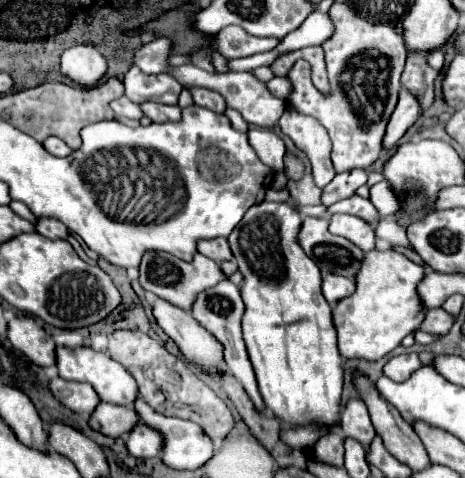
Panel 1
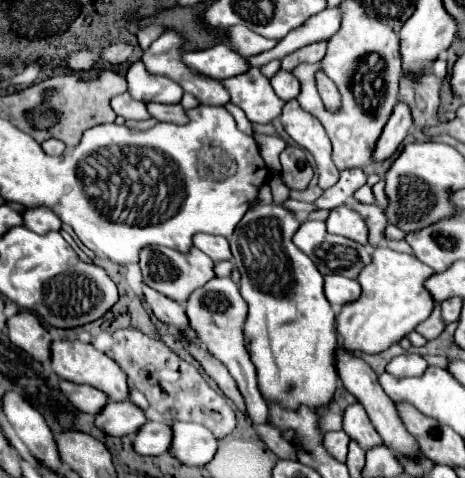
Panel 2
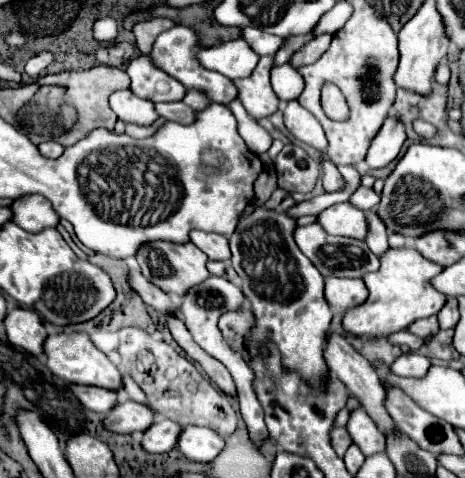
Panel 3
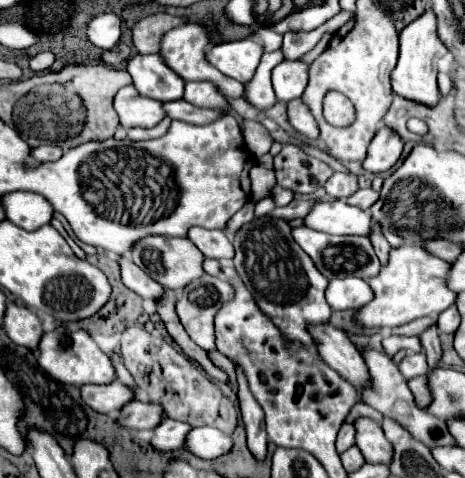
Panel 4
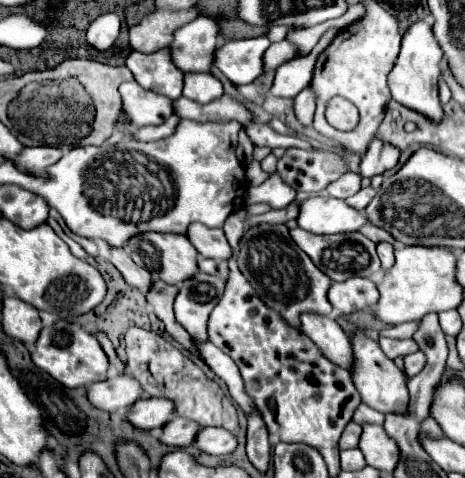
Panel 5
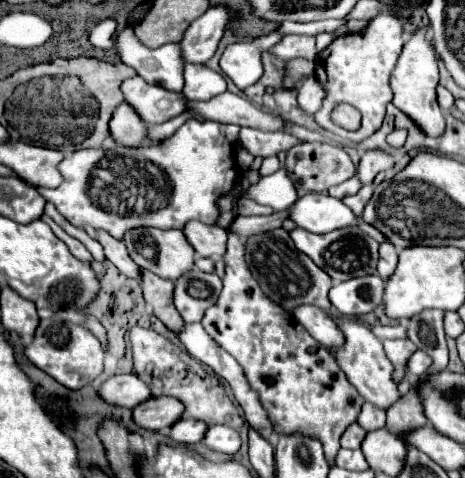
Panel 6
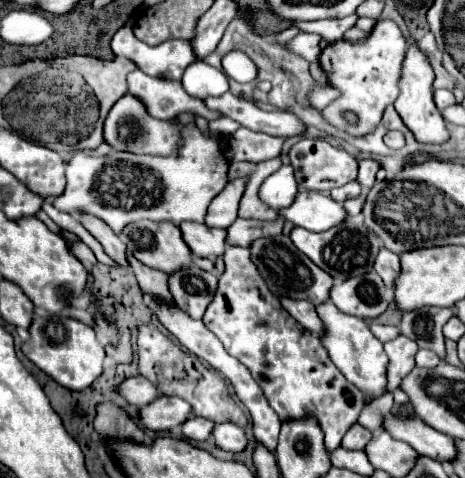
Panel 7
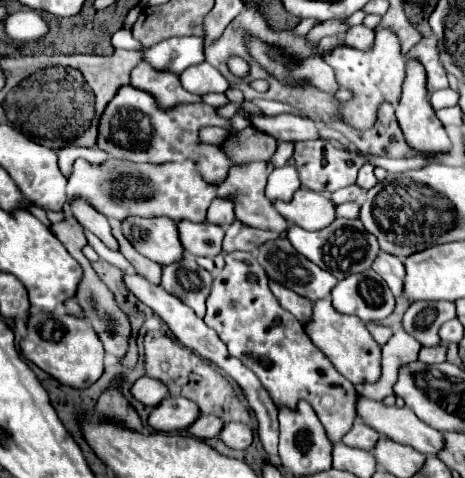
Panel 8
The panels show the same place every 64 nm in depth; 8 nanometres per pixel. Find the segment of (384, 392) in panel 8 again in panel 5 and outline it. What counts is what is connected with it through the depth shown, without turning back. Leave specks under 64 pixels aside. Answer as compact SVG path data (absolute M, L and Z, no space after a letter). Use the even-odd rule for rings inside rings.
M380 338L380 348L384 350L384 354L390 360L394 360L398 356L408 356L418 350L414 340L394 340L394 338Z

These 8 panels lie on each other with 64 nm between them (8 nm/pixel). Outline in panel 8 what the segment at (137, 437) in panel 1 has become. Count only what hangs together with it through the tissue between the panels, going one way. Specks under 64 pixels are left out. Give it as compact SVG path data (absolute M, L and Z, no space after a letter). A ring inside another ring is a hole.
M200 416L196 424L188 428L188 432L196 438L214 438L220 434L222 426L224 426L224 420L220 420L218 416Z

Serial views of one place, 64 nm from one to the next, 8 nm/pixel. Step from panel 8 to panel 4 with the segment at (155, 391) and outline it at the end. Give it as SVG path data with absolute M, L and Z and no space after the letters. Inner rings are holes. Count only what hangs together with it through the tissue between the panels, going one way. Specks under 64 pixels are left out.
M114 380L110 384L102 384L102 386L88 384L88 386L82 386L80 390L82 390L84 402L102 414L108 414L112 410L120 410L122 406L126 406L134 398L134 390L128 388L126 384L122 384L120 380Z

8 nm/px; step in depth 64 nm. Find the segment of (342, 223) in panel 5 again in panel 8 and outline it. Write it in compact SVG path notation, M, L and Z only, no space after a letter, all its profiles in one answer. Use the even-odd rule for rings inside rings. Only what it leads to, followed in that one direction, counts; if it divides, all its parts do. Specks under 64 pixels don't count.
M304 186L294 192L290 202L274 200L272 204L288 222L298 224L306 230L320 230L336 218L334 202L318 192L310 192Z

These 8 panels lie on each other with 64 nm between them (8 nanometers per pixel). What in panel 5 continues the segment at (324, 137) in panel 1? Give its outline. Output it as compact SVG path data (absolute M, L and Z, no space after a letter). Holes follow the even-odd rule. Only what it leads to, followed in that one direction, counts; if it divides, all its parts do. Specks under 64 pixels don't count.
M306 86L296 98L294 98L294 110L296 116L302 124L312 124L312 116L314 116L314 108L316 108L316 100L314 100L314 92L310 86ZM344 174L336 182L332 182L326 190L328 190L330 196L344 200L344 198L348 198L348 196L352 196L352 194L356 194L360 190L358 184L360 184L358 174Z

